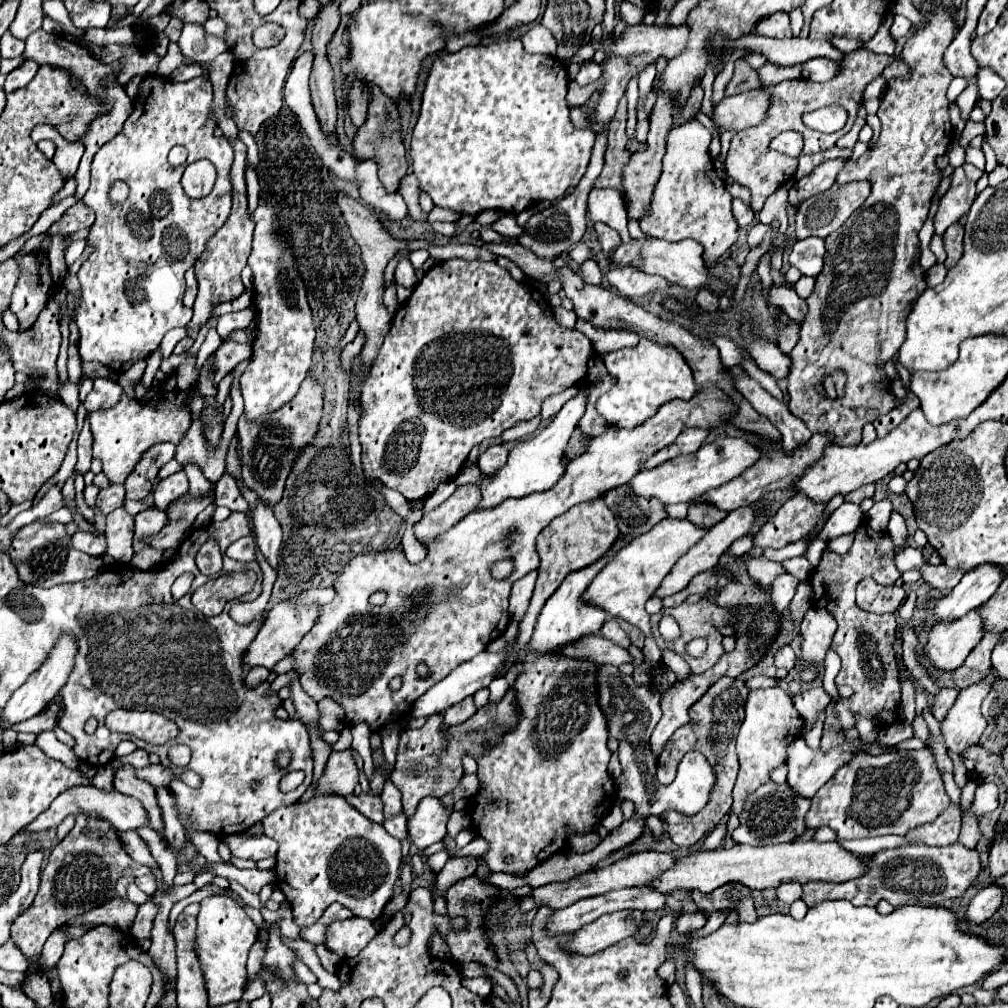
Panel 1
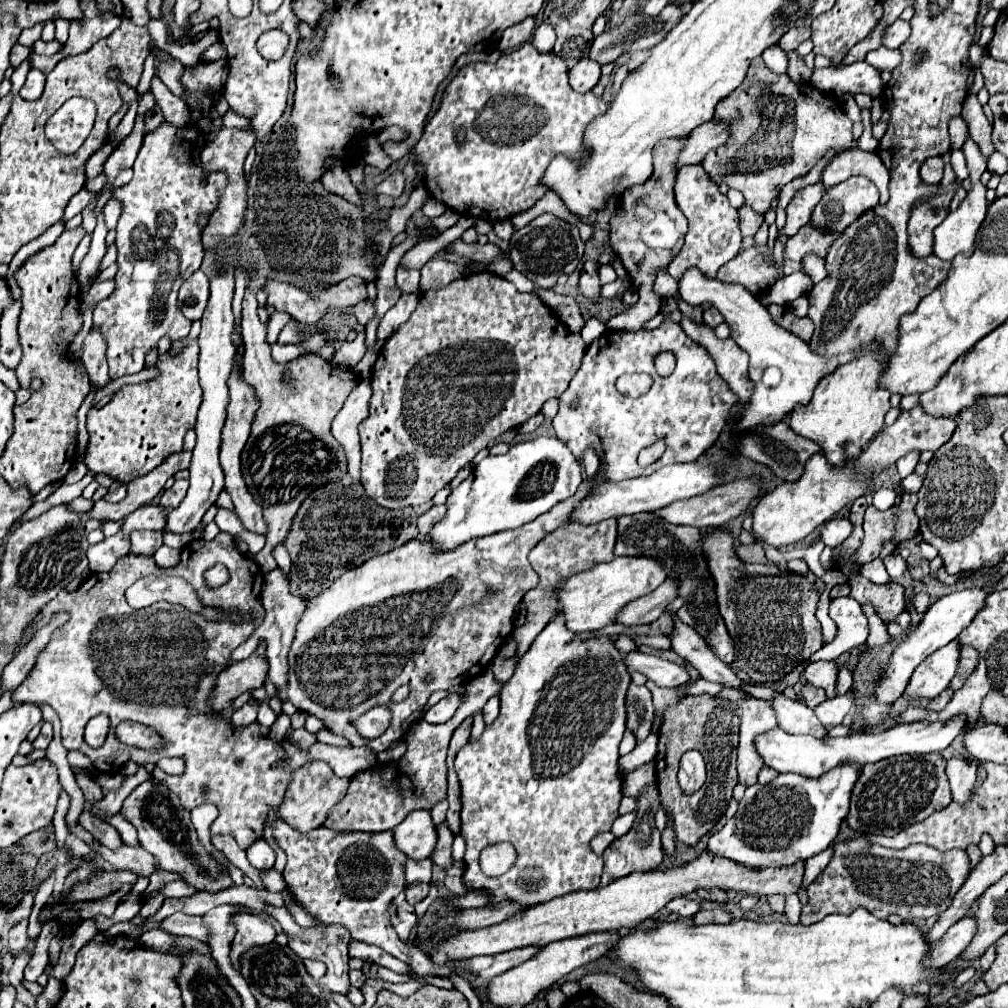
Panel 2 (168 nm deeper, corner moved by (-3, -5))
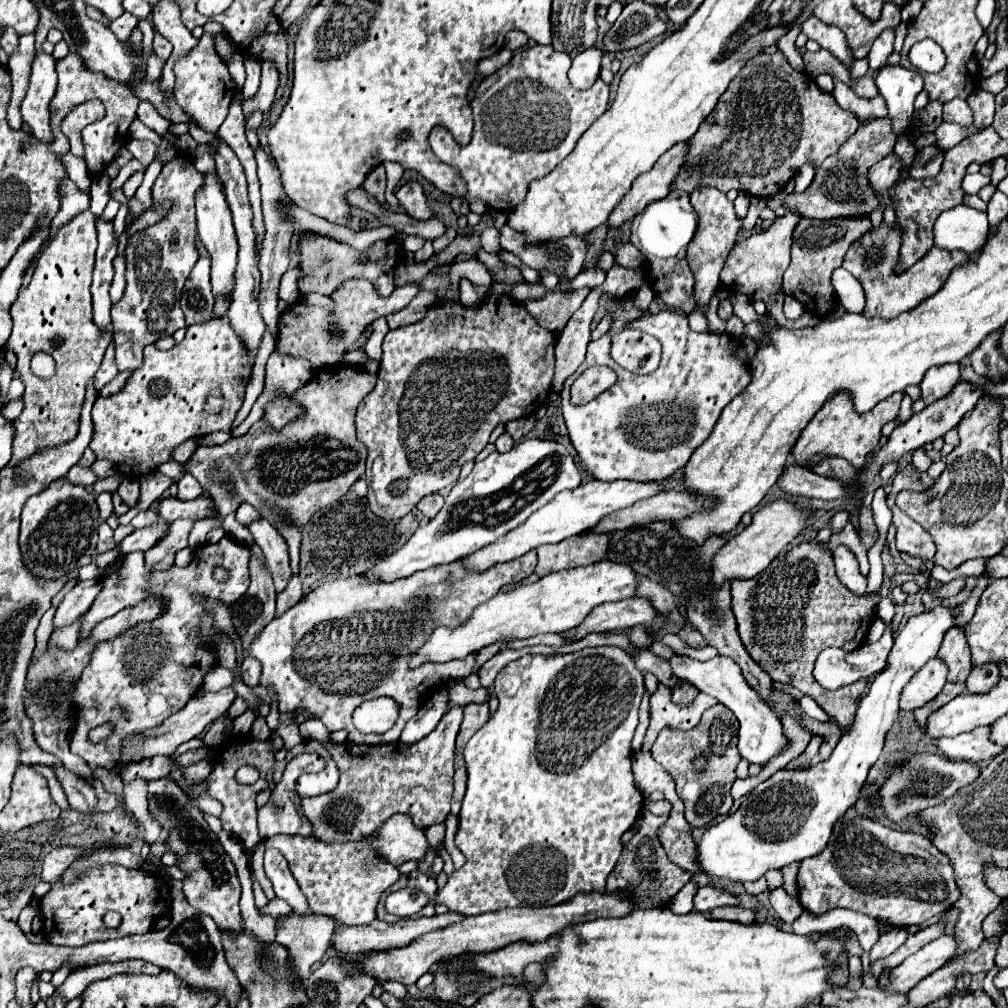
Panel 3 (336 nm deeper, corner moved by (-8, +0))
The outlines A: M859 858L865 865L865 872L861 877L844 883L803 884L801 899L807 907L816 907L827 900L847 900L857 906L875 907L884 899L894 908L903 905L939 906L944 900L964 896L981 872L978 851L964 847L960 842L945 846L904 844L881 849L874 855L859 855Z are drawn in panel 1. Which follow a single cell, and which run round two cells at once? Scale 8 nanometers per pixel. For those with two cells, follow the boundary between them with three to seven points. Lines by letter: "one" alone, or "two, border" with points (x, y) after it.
A: one

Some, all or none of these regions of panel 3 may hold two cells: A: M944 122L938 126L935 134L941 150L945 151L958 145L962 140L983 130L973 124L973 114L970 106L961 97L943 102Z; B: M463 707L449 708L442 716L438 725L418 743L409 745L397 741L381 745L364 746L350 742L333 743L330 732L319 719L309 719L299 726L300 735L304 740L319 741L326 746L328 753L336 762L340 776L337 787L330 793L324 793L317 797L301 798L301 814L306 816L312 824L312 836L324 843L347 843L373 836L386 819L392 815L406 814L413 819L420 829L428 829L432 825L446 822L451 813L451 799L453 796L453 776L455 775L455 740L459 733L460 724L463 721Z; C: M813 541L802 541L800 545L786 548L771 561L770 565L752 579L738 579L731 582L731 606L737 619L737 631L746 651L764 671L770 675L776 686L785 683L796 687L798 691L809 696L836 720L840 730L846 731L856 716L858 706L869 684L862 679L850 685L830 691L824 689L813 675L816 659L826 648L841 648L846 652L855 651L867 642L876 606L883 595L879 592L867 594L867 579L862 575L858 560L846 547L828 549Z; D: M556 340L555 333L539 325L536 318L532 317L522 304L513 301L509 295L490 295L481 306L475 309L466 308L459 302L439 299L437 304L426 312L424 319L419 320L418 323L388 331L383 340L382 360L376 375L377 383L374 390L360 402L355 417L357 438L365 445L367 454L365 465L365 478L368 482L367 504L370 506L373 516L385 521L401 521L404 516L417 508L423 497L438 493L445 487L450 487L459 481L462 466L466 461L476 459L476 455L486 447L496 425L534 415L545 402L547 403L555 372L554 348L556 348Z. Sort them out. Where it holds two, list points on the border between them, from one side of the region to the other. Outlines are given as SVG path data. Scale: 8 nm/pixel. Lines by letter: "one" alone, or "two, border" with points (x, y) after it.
A: two, border (944, 122), (957, 125), (973, 124)
B: one
C: two, border (833, 550), (834, 570), (837, 578), (852, 592), (858, 595), (866, 594)
D: one

